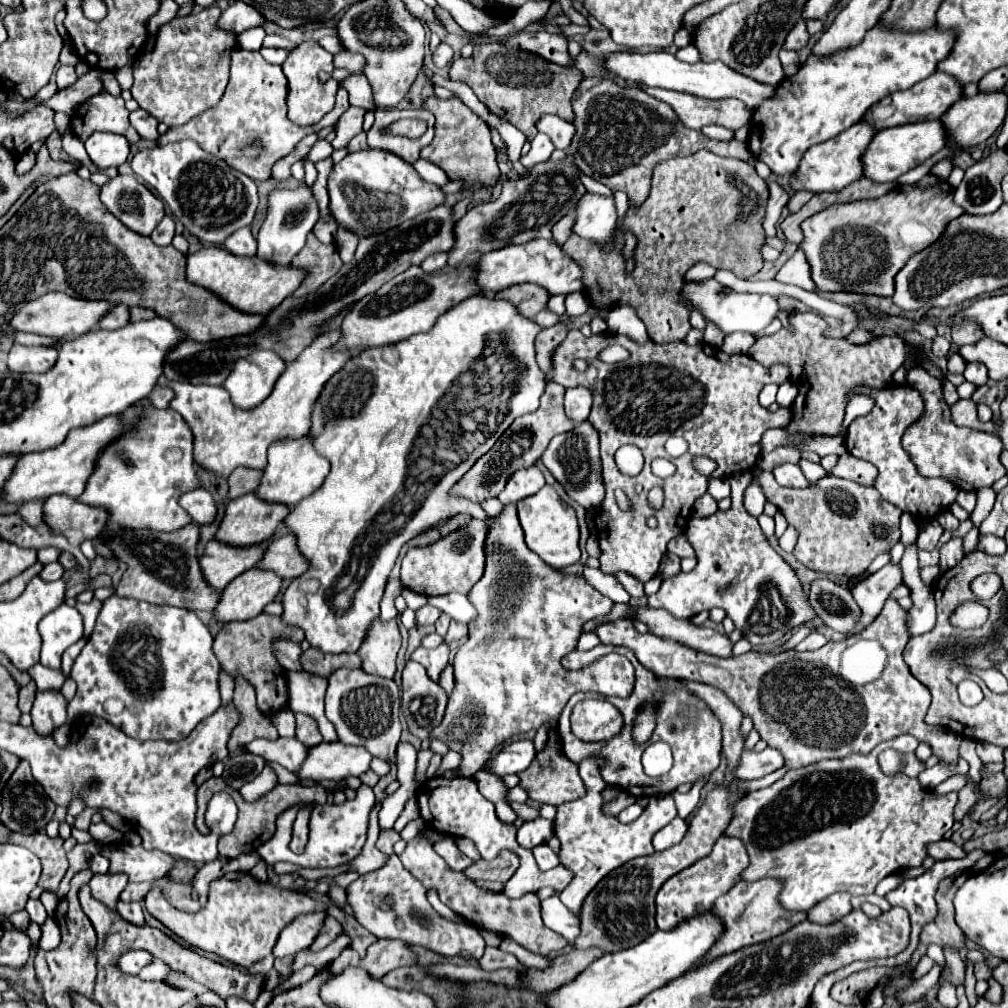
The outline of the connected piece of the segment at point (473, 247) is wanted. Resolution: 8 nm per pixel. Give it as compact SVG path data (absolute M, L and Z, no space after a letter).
M572 158L546 160L530 170L530 176L502 180L500 198L476 204L454 228L456 244L448 252L448 266L456 268L468 254L486 254L510 244L524 244L534 238L552 238L552 226L572 210L586 192Z

